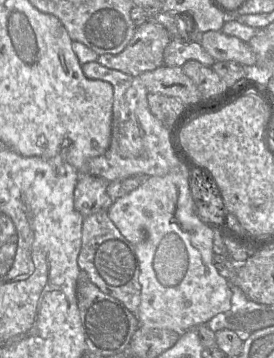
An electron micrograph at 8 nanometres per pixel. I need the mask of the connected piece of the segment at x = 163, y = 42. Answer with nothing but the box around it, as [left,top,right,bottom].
[97,20,170,77]

